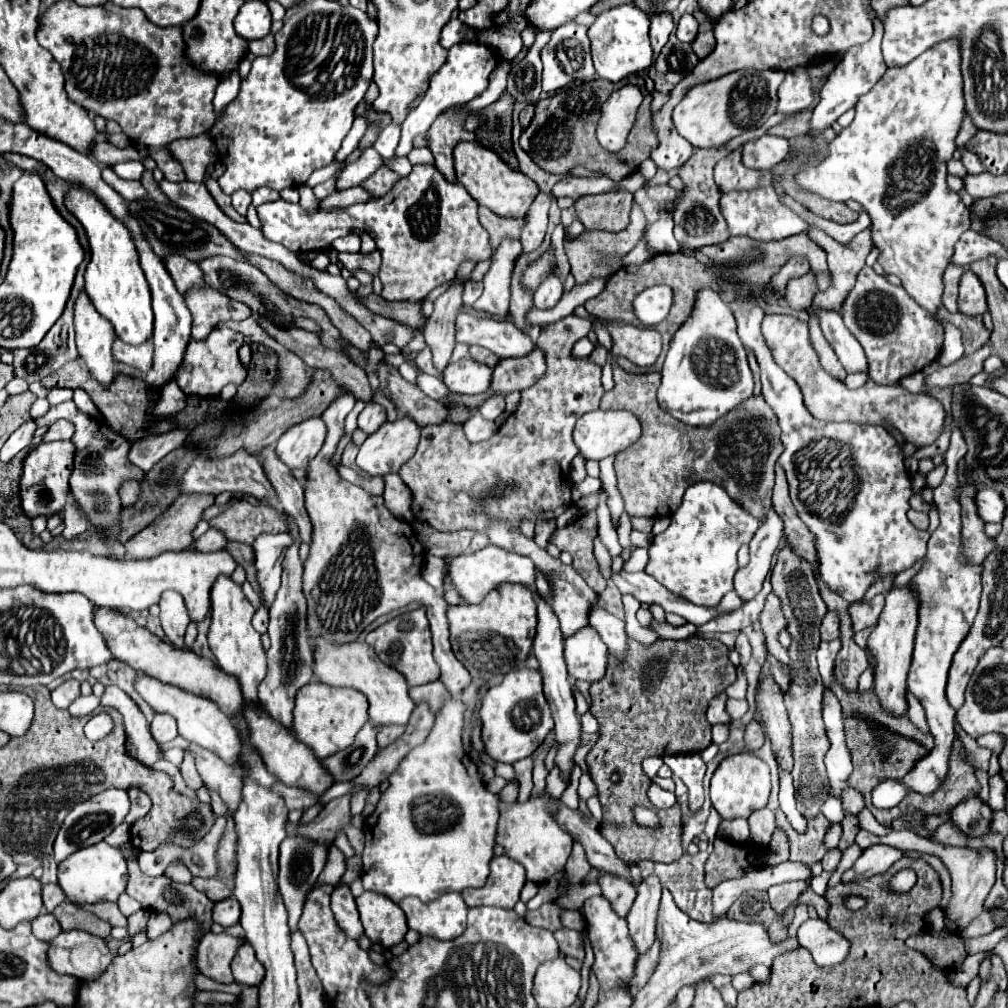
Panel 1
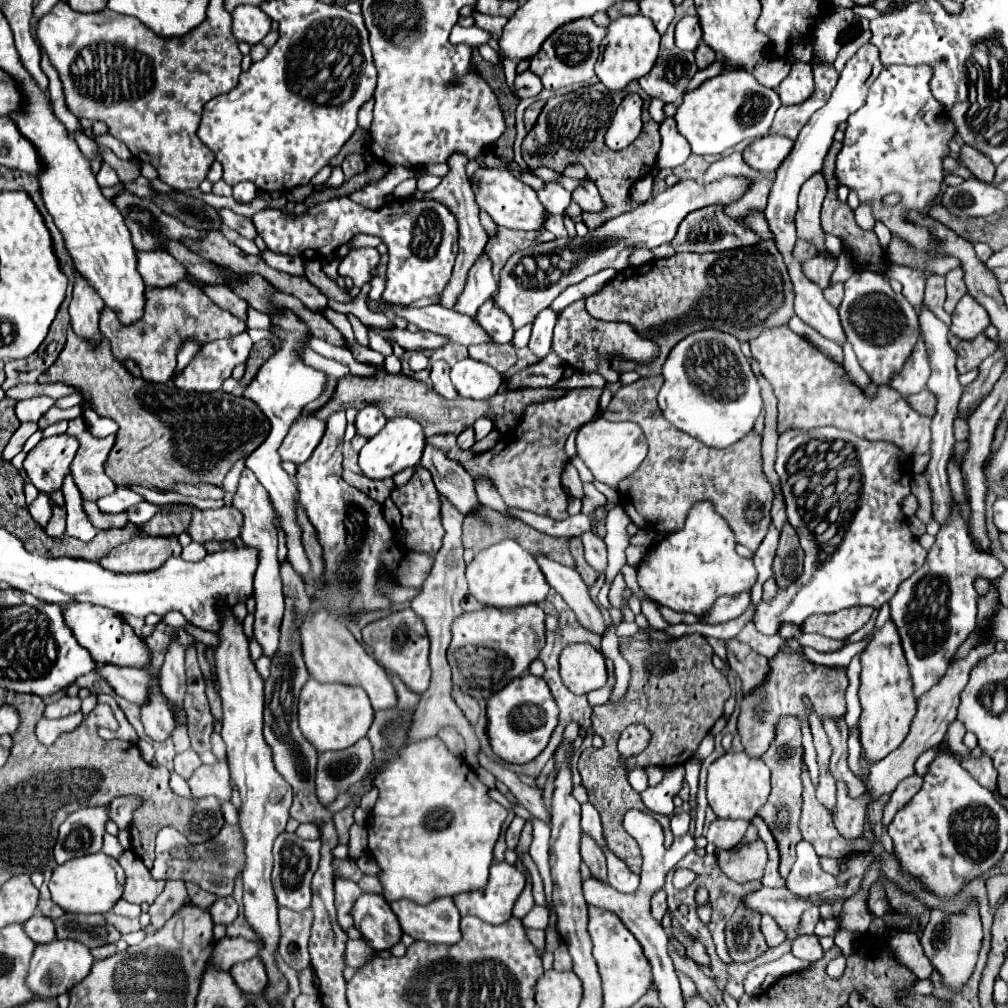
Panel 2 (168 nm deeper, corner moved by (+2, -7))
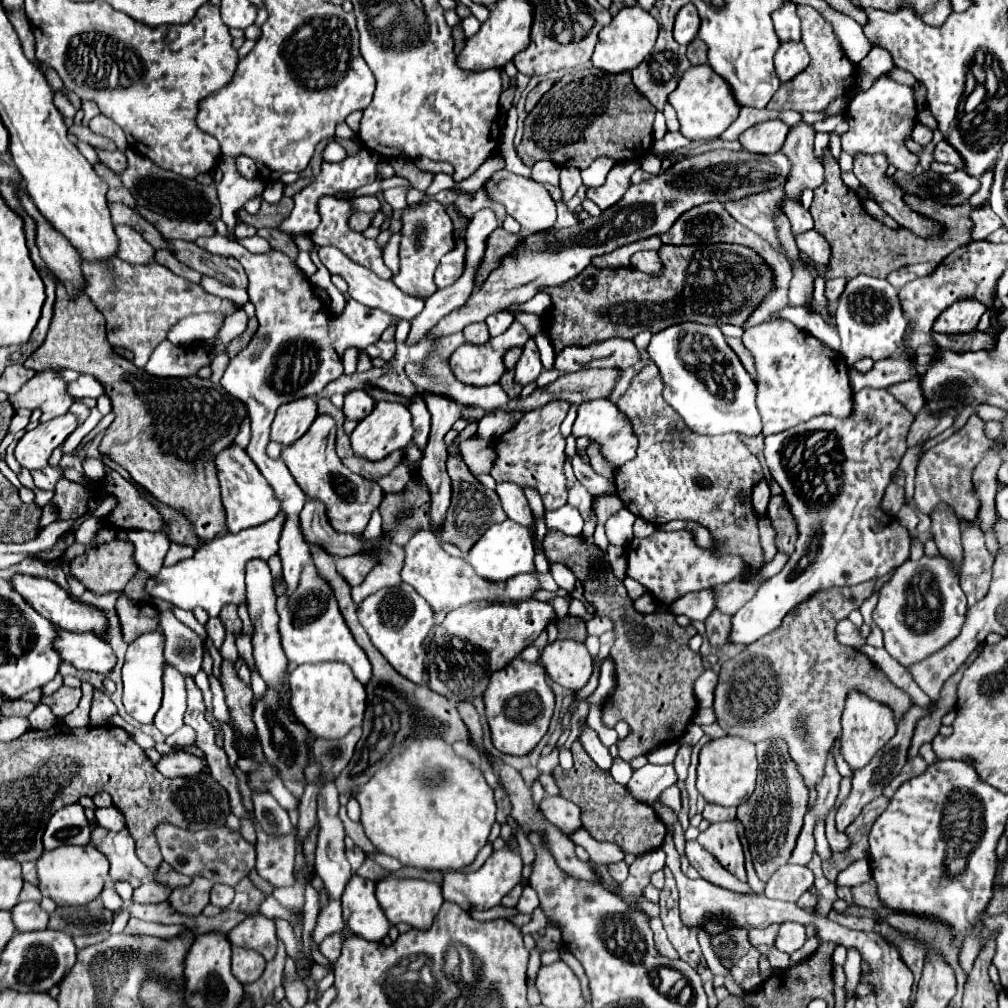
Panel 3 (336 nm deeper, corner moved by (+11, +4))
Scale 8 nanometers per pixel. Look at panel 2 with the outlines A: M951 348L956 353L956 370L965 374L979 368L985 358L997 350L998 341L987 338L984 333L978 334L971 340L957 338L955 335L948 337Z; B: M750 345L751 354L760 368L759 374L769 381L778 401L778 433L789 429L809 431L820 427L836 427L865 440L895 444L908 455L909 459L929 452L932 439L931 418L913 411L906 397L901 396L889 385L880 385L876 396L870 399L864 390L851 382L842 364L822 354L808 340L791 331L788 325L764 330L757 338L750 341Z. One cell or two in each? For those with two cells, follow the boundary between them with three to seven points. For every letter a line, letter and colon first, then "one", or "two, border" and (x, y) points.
A: one
B: one

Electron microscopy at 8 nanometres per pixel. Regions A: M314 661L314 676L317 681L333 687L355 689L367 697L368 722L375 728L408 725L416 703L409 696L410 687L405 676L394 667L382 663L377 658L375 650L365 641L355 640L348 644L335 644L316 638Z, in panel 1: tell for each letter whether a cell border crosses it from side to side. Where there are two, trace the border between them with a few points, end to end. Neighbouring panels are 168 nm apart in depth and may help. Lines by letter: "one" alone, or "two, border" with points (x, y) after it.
A: one

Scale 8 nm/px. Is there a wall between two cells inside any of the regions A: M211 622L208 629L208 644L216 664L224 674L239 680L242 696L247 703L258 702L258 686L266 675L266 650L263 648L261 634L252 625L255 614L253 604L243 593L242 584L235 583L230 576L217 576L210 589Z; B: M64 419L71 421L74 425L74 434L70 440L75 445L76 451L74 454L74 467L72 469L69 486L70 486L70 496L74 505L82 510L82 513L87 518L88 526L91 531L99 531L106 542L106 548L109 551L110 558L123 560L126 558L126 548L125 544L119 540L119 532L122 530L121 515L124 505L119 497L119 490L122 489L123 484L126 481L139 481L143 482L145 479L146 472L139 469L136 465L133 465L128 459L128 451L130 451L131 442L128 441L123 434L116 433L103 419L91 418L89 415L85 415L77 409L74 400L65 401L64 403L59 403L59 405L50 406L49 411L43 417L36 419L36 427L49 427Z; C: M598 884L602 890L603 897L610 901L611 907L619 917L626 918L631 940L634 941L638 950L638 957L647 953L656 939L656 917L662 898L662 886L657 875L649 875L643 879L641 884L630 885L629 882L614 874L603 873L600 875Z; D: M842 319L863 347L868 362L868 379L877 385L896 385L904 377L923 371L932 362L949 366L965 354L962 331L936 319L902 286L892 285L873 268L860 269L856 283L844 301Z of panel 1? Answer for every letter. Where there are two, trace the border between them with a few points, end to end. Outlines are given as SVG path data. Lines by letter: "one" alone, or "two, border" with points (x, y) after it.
A: one
B: one
C: two, border (635, 885), (635, 898), (626, 918)
D: two, border (942, 320), (940, 322), (944, 329), (942, 347), (936, 361)

